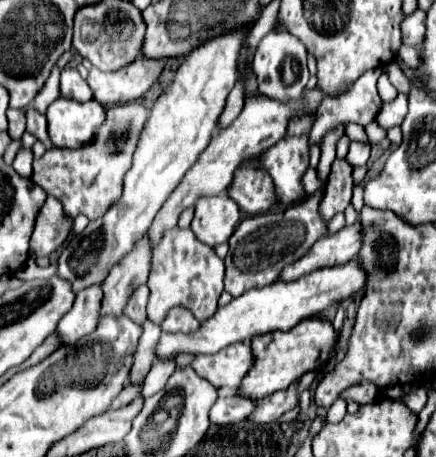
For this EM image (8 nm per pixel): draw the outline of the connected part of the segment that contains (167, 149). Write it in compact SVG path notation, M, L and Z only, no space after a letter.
M244 28L220 36L188 54L174 80L160 94L140 132L138 148L134 152L132 168L124 178L124 192L104 216L92 220L82 234L70 238L68 246L58 258L56 276L70 282L72 292L80 292L100 284L112 266L116 266L134 244L148 232L154 216L168 200L172 190L180 184L186 170L196 162L196 156L208 146L216 130L216 120L226 104L226 96L236 84L236 56L248 32Z

